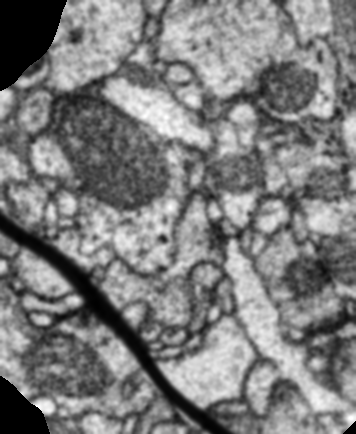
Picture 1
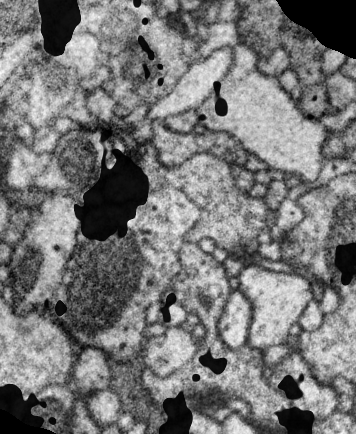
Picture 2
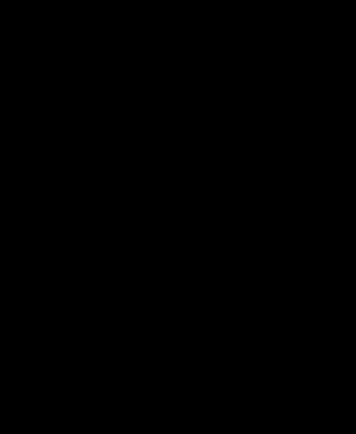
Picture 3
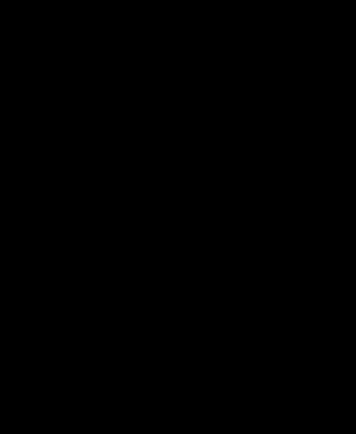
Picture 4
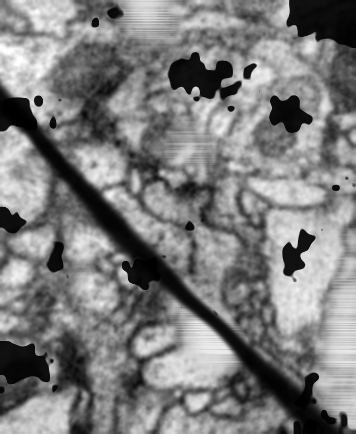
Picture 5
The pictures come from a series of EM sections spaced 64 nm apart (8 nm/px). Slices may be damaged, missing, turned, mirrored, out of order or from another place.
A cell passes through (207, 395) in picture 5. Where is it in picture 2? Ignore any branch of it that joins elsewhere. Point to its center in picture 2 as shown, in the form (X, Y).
(311, 319)

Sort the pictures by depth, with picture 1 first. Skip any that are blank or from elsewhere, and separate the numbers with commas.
1, 2, 5

